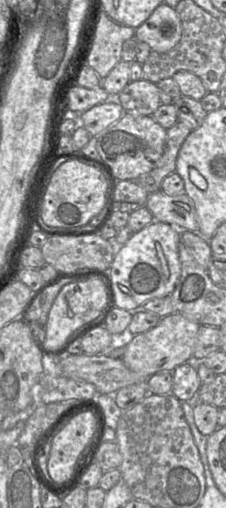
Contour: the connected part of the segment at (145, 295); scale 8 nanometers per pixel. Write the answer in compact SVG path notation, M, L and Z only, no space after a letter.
M153 221L138 232L116 252L108 269L117 307L134 310L143 303L170 295L181 274L178 246L180 231L168 223Z

